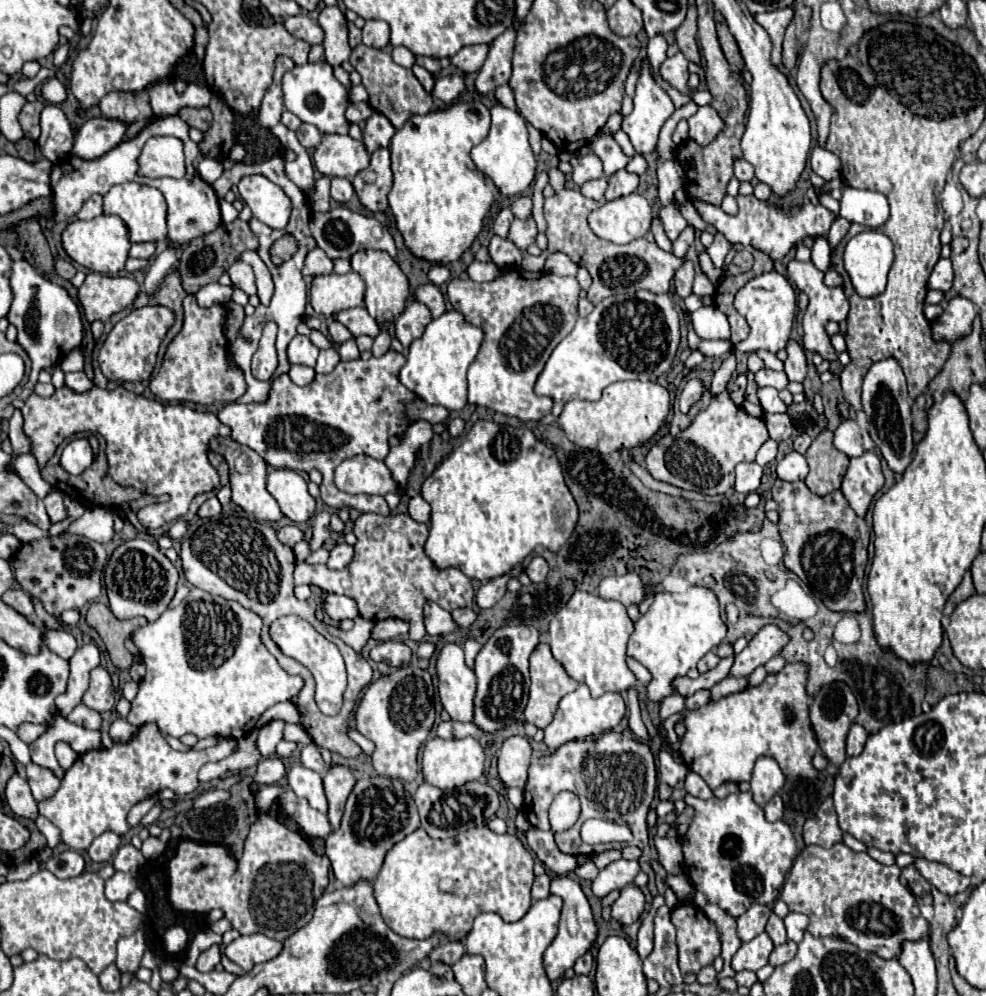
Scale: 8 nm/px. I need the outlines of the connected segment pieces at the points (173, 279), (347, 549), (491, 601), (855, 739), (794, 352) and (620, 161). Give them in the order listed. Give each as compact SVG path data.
M174 270L170 276L166 276L164 284L160 286L160 290L154 296L140 292L136 302L132 304L132 310L140 308L144 304L152 304L152 306L160 304L160 306L166 306L168 310L172 310L174 316L176 316L176 322L180 322L182 320L182 300L184 300L184 296L186 296L186 292L182 290L180 274L178 274L178 270Z
M346 542L344 544L336 544L330 550L330 558L328 558L328 564L326 566L330 570L342 570L342 568L346 568L350 564L352 556L354 556L354 548L352 546L348 546Z
M516 566L512 572L496 578L496 580L486 582L486 584L478 590L478 594L476 594L476 604L478 604L480 608L492 608L492 606L506 594L506 582L508 582L508 578L510 578L510 576L518 576L520 572L522 572L522 568Z
M852 724L850 732L848 732L848 740L846 740L848 756L858 756L864 750L866 738L868 738L868 732L860 724Z
M790 340L786 352L788 352L788 360L784 362L784 372L788 374L788 380L802 382L806 378L806 356L804 356L802 346L798 342Z
M602 136L600 140L594 142L592 150L596 156L600 156L606 176L612 176L614 172L622 170L630 162L630 156L626 156L622 152L622 148L616 144L614 136Z

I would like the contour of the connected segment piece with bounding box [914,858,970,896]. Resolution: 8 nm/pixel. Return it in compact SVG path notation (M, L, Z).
M918 858L914 862L916 870L932 884L936 886L942 894L958 894L958 892L964 892L968 886L970 886L970 878L962 876L960 872L954 872L950 870L948 866L940 864L940 862L930 862L930 860L924 860L924 858Z

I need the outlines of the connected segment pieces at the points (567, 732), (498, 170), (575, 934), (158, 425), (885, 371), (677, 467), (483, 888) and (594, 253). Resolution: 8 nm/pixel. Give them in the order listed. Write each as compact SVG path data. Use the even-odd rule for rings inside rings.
M580 684L574 692L560 698L560 704L556 708L552 722L544 728L544 742L550 750L556 750L570 740L596 738L596 736L616 728L620 724L620 720L624 718L624 714L626 714L626 704L618 692L606 692L600 698L592 698L588 692L588 686Z
M496 104L492 110L492 128L484 142L472 148L472 160L480 172L490 176L496 184L496 188L504 196L516 196L524 192L532 180L536 170L536 158L532 154L530 142L528 142L528 128L524 116L520 116L518 110L510 110L502 104Z
M556 876L552 880L550 892L554 896L560 896L562 902L564 902L564 906L562 906L562 918L560 918L560 926L558 926L558 934L556 934L554 942L544 952L544 968L546 968L548 978L550 980L558 980L558 978L562 978L562 974L568 968L574 966L574 962L582 954L586 954L592 948L592 944L594 944L594 940L598 936L598 926L594 922L590 904L588 904L588 900L586 900L586 896L584 896L584 892L582 892L582 888L580 888L578 882L570 880L566 876Z
M122 386L114 390L102 390L92 388L90 392L76 394L70 388L60 388L50 398L42 398L38 394L32 394L24 408L24 432L32 440L32 454L38 460L38 466L42 468L48 458L56 452L58 444L64 442L64 434L72 436L76 432L98 432L106 438L106 454L110 464L110 476L122 484L122 486L134 486L142 494L168 494L170 504L180 506L180 516L188 512L188 506L196 494L210 492L220 486L220 478L216 468L208 462L208 442L214 436L230 437L230 428L220 424L216 414L212 412L192 412L188 406L182 404L164 404L160 400L148 400L144 396L138 396L134 392L124 390Z
M894 358L880 360L870 366L870 370L864 376L864 386L862 386L862 410L868 418L868 432L870 438L876 442L876 448L882 452L884 460L888 462L890 470L900 476L906 466L912 460L912 416L910 416L910 406L912 400L908 398L906 392L906 378L904 372Z
M724 390L720 396L714 396L710 406L694 418L690 428L678 436L666 434L654 444L646 454L646 468L656 480L674 484L684 490L710 496L726 494L734 486L734 466L740 462L752 462L768 438L770 436L764 420L748 416L742 406L732 402L730 392Z
M486 826L472 828L468 832L462 832L446 840L436 840L436 838L430 838L424 830L416 830L410 836L406 836L402 842L398 842L386 854L384 866L378 878L374 880L372 888L374 888L374 898L380 906L384 922L396 934L422 940L432 936L434 932L444 932L452 940L460 940L470 932L472 922L480 912L496 912L506 922L516 922L528 912L532 904L532 898L530 898L530 886L534 880L532 866L534 866L534 860L530 852L522 846L522 842L516 836L494 834ZM446 878L456 882L450 892L444 892L440 888L440 882Z
M558 166L550 168L550 186L556 190L556 196L544 200L544 218L548 222L546 238L548 238L548 250L544 250L538 258L536 256L524 256L522 268L528 268L530 272L542 272L544 260L554 250L562 250L568 254L576 264L586 266L592 276L592 286L588 288L588 300L592 304L598 304L600 300L616 294L634 294L638 290L650 290L650 292L670 292L670 282L684 262L682 258L676 258L674 254L668 254L660 250L656 244L648 242L646 238L632 240L630 244L616 246L608 240L600 240L588 226L588 214L596 208L600 208L600 202L590 200L580 194L580 190L568 190L564 188L564 172L558 170Z

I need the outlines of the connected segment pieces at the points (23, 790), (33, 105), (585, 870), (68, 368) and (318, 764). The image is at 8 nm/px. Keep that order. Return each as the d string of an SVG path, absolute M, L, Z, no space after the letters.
M14 774L10 780L8 780L8 786L6 786L6 800L8 800L8 806L12 808L12 812L16 816L22 816L22 818L32 818L36 820L38 816L38 804L30 792L30 786L24 778L20 778L18 774Z
M36 100L36 102L26 102L22 112L20 112L20 126L24 130L24 136L30 140L38 140L40 136L40 112L44 108L44 102Z
M588 860L586 864L582 864L582 866L576 870L576 874L578 874L580 878L584 878L584 880L594 880L594 878L598 876L598 868L596 868L596 864L594 864L592 860Z
M76 348L74 352L70 352L64 360L62 360L62 364L60 364L60 368L62 368L62 372L78 372L78 370L82 370L84 368L84 358L82 358L82 352Z
M316 744L304 746L302 752L300 752L300 760L302 760L302 764L304 764L306 768L310 768L310 770L314 770L314 772L324 772L324 770L326 770L326 764L324 764L324 760L322 760Z

